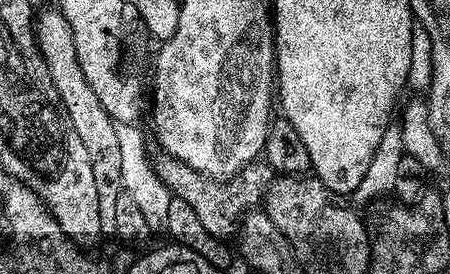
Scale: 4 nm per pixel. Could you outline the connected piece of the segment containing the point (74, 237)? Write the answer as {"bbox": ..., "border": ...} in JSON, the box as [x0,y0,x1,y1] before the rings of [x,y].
{"bbox":[34,141,103,248],"border":[[[80,141],[75,143],[68,152],[70,160],[66,166],[54,166],[46,174],[42,174],[42,184],[34,189],[34,193],[41,198],[47,210],[60,224],[72,242],[77,242],[83,248],[90,248],[97,238],[103,237],[100,228],[100,200],[96,192],[96,179],[92,176],[92,164],[88,164],[88,148]]]}

